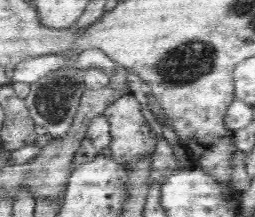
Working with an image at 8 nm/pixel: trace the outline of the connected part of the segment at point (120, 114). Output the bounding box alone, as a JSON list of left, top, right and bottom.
[103,93,157,166]

